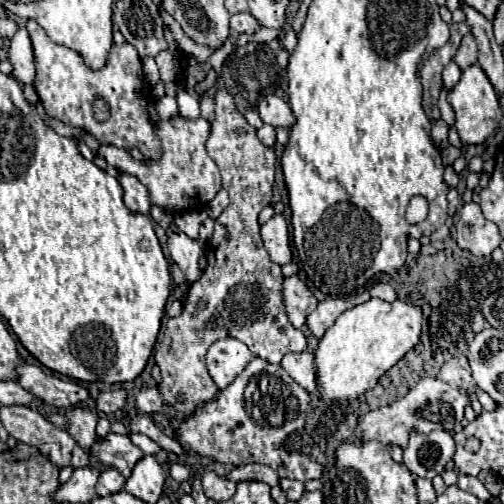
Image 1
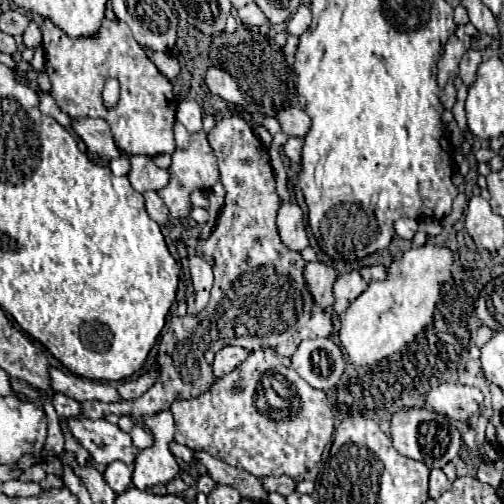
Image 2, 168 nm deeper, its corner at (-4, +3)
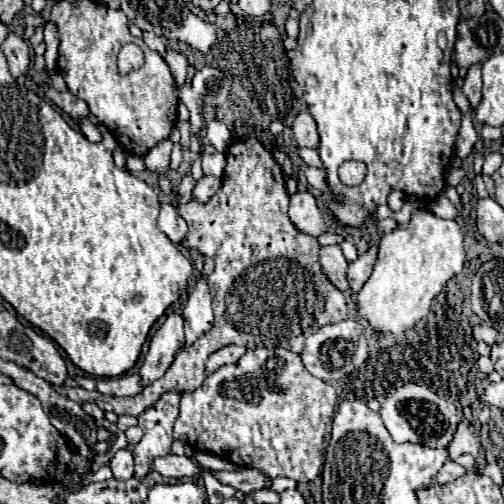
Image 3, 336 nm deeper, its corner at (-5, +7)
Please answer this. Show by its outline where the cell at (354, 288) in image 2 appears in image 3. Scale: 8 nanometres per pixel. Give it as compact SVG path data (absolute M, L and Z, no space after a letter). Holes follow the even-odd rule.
M372 246L366 254L358 256L358 260L348 266L348 284L354 294L358 294L360 288L364 286L364 282L370 278L372 268L376 264L376 252L378 252L378 248Z

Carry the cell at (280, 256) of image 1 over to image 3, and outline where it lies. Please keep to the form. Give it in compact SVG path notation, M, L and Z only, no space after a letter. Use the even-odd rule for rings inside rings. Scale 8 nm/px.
M296 192L290 196L288 216L292 224L308 236L320 236L322 232L326 232L322 212L318 210L316 200L310 192Z

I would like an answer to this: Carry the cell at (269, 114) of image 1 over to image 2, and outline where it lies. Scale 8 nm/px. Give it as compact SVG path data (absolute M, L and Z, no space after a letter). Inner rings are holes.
M285 108L277 114L277 120L281 122L281 128L287 136L295 138L305 138L309 128L311 128L311 118L299 110L299 108Z

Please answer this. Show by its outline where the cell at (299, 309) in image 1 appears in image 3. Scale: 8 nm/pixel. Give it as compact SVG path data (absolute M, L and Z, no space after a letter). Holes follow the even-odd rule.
M334 244L334 246L324 246L320 250L320 266L322 266L322 272L328 276L328 280L340 288L342 292L348 290L348 282L346 282L346 268L348 268L348 262L342 254L342 248L340 244Z

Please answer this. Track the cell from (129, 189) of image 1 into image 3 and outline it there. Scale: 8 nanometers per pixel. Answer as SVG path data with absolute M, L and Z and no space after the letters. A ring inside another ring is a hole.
M160 202L160 216L158 216L158 228L174 242L180 244L182 238L188 232L188 226L184 222L182 216L178 216L178 212L174 210L174 206L170 202Z

